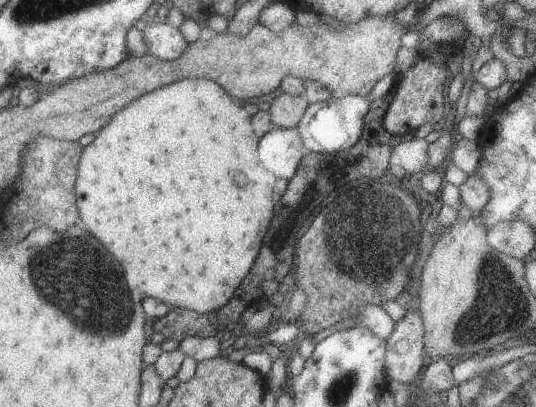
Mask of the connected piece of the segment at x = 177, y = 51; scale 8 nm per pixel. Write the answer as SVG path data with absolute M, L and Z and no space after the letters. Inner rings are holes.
M163 18L156 21L148 20L142 30L142 36L148 48L147 54L164 61L176 60L188 46L179 28L174 28Z

